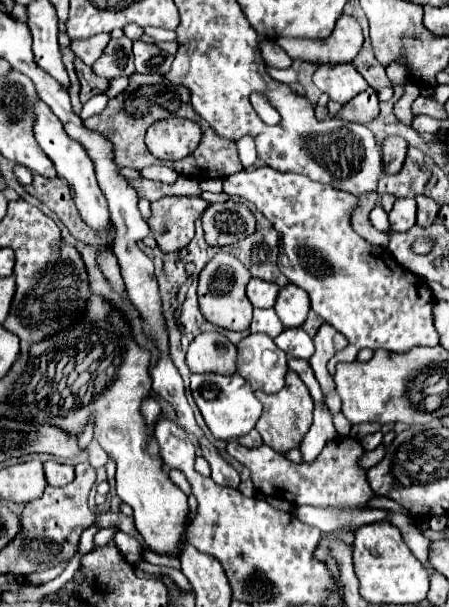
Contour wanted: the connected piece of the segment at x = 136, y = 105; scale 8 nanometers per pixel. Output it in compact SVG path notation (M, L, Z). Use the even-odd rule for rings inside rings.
M143 85L135 91L121 91L117 97L109 99L107 107L83 123L87 129L103 133L107 141L115 145L115 163L119 167L133 167L133 169L143 169L149 165L155 165L155 157L147 151L143 137L149 125L153 125L157 119L165 119L169 115L177 117L191 117L195 119L195 113L191 109L189 101L189 89L185 87L157 87L157 85Z

